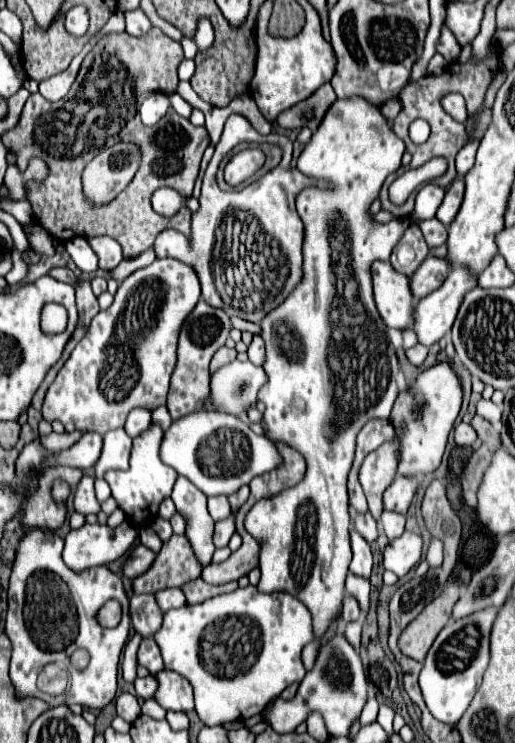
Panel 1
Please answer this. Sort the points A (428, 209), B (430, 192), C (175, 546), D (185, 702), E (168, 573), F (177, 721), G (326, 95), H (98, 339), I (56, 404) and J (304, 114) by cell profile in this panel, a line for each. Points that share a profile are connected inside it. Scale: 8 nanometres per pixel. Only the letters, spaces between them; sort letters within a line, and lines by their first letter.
A B
C E
D
F
G J
H I

